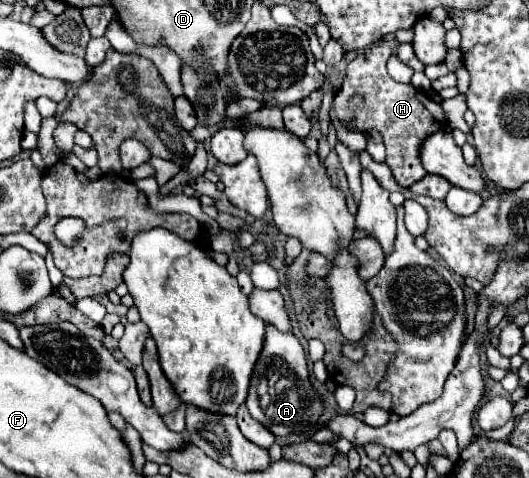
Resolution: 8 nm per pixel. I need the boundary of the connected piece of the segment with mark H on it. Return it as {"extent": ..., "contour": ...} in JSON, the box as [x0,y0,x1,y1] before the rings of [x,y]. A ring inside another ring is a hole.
{"extent":[333,45,447,187],"contour":[[[371,45],[365,51],[361,51],[353,61],[349,61],[345,69],[345,79],[341,89],[335,95],[333,111],[337,119],[341,119],[351,131],[379,131],[385,147],[387,147],[387,165],[393,171],[395,181],[401,187],[411,187],[415,181],[423,179],[427,171],[421,165],[421,145],[423,141],[437,133],[441,127],[447,125],[445,111],[441,105],[437,105],[429,95],[423,95],[419,89],[415,89],[411,83],[397,83],[387,73],[387,59],[391,55],[391,49],[387,45]],[[353,93],[365,95],[365,105],[357,111],[347,109],[347,101]]]}

